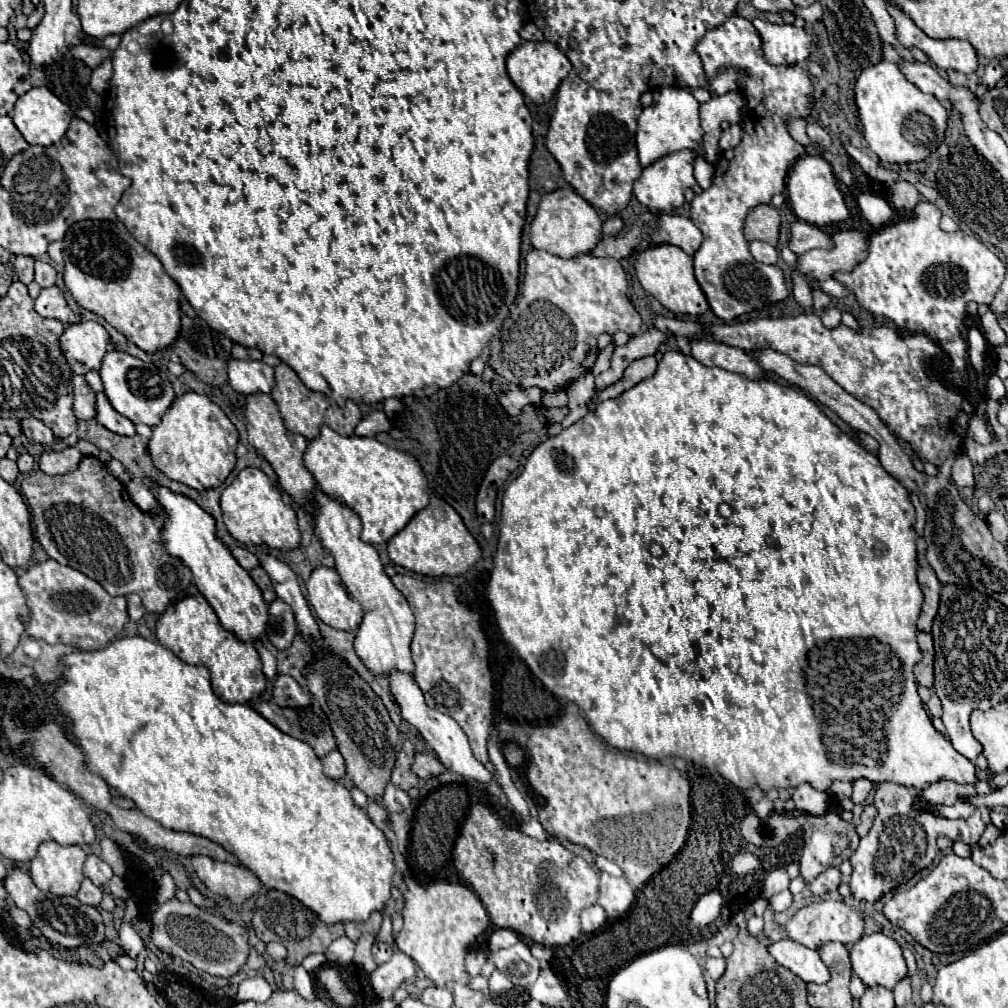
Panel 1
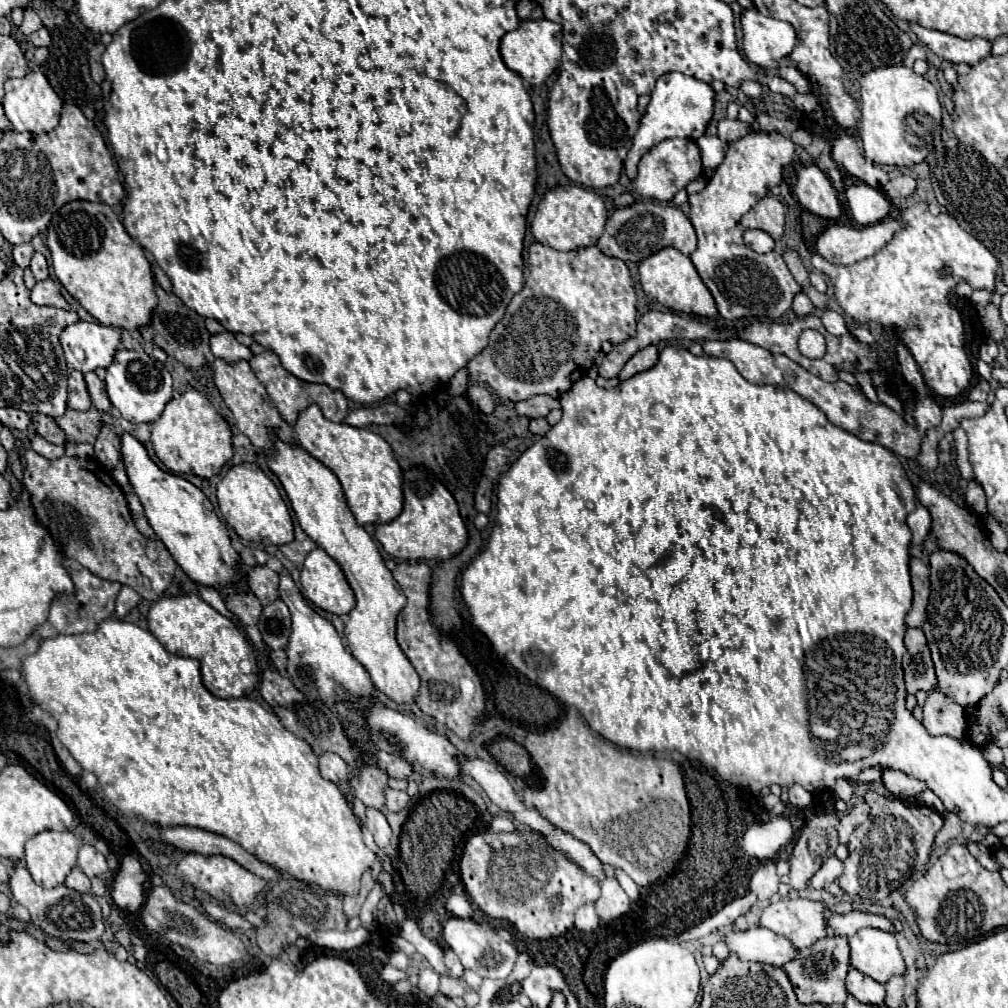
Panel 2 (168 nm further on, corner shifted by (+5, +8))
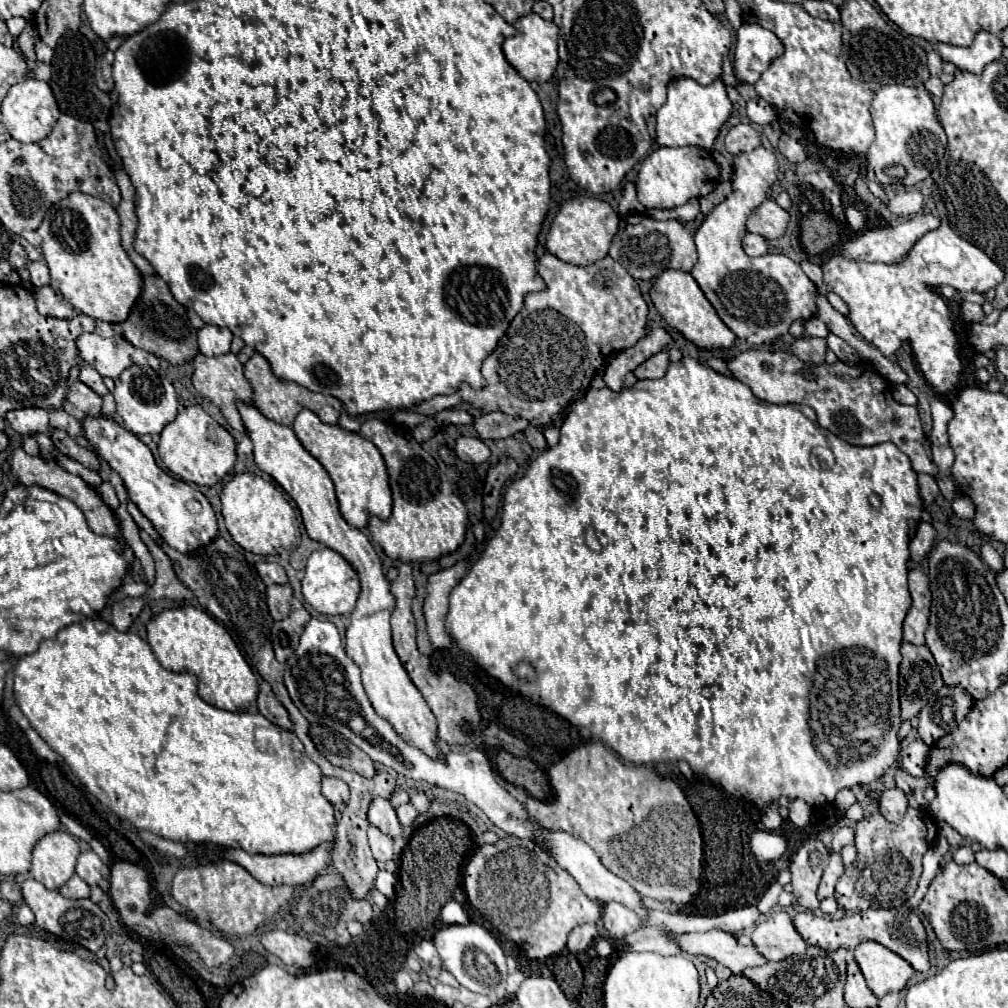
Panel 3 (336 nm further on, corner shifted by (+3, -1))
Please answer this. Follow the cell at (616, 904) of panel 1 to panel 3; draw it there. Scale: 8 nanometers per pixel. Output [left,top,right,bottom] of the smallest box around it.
[602,903,640,939]

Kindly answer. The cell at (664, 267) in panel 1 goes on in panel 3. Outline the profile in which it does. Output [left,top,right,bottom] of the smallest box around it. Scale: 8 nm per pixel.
[650,269,736,349]

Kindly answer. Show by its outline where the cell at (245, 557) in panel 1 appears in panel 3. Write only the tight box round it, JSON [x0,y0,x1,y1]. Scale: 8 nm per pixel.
[255,561,288,585]

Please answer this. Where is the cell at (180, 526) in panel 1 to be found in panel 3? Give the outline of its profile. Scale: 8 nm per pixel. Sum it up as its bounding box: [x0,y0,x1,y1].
[82,415,218,553]

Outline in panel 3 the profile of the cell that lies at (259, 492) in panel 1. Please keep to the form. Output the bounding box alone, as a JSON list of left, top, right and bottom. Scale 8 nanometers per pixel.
[222,475,300,555]

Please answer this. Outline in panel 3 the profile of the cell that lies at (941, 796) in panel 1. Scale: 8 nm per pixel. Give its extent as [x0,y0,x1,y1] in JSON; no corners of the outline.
[878,789,908,823]

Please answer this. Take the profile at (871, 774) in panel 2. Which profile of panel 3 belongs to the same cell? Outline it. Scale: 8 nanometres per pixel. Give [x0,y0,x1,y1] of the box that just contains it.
[896,769,928,809]

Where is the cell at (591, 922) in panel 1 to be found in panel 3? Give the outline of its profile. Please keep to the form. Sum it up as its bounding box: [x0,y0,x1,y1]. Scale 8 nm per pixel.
[566,925,598,953]

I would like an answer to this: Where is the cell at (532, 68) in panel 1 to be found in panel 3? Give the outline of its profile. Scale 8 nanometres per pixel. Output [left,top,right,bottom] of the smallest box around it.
[502,13,560,83]

